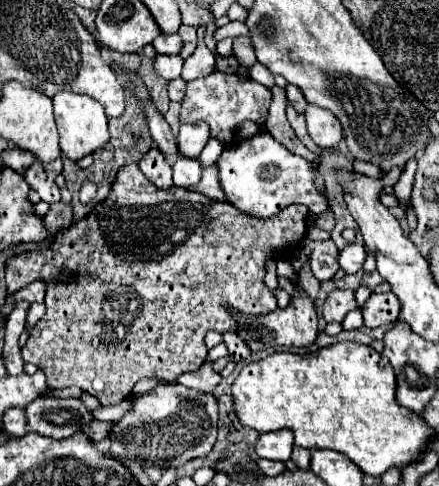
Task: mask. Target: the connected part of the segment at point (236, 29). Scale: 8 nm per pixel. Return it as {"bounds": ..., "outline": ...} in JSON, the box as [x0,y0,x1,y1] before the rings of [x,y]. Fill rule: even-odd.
{"bounds":[214,21,250,41],"outline":[[[230,21],[228,25],[216,29],[214,39],[220,41],[220,39],[224,39],[224,37],[240,37],[240,35],[248,37],[248,35],[250,35],[250,33],[248,33],[248,27],[246,27],[244,23],[240,23],[240,21]]]}

